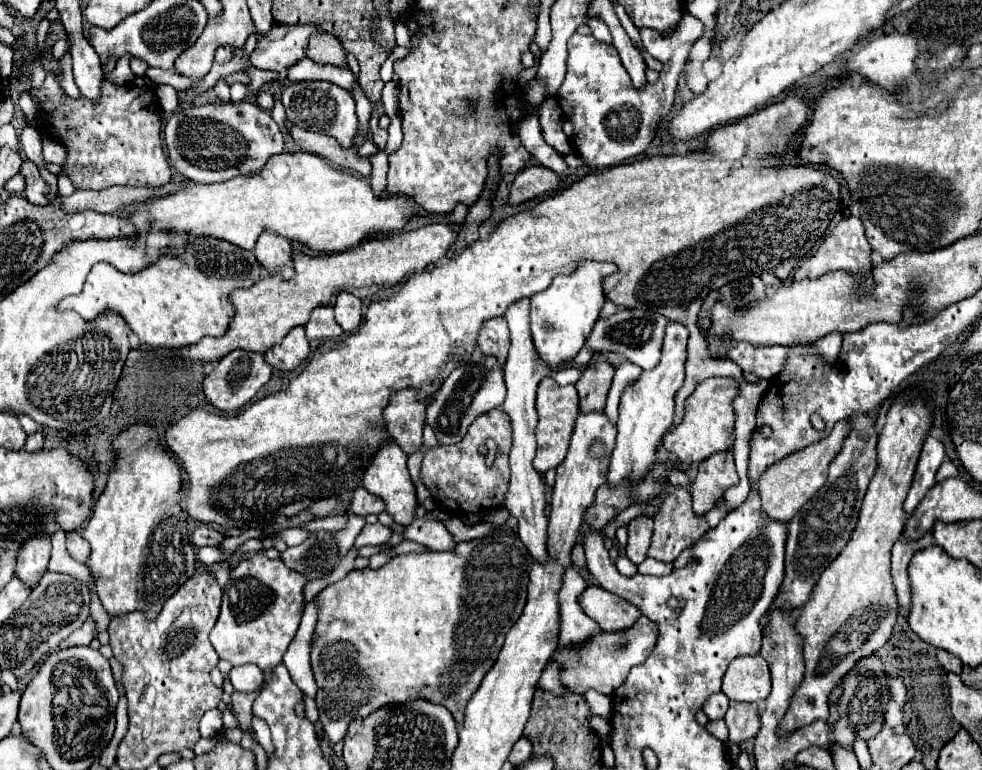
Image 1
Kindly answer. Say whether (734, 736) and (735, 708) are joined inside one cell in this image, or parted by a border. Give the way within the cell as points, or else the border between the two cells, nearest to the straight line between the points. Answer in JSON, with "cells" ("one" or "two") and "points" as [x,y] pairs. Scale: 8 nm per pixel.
{"cells":"one","points":[[730,722]]}

